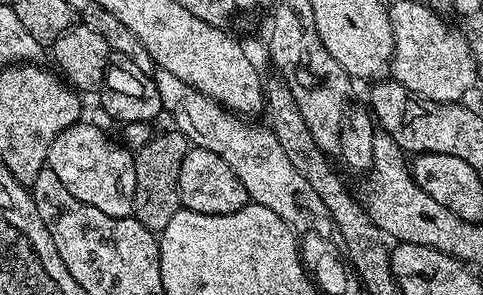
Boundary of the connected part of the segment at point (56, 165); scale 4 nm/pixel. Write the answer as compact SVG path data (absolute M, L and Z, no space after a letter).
M77 122L60 133L48 146L46 168L53 171L79 202L102 210L106 216L132 216L132 199L136 189L133 153L115 144L96 124Z

